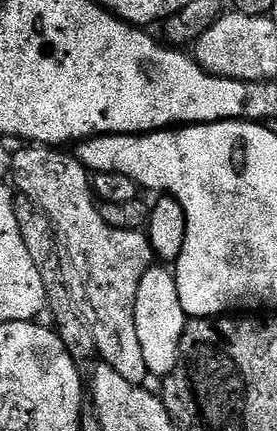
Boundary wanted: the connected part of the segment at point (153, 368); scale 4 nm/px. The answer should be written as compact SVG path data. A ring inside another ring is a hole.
M153 265L138 284L138 297L134 301L134 325L138 325L138 342L142 345L142 357L146 360L149 376L166 377L174 365L178 365L185 322L175 274L167 266Z

